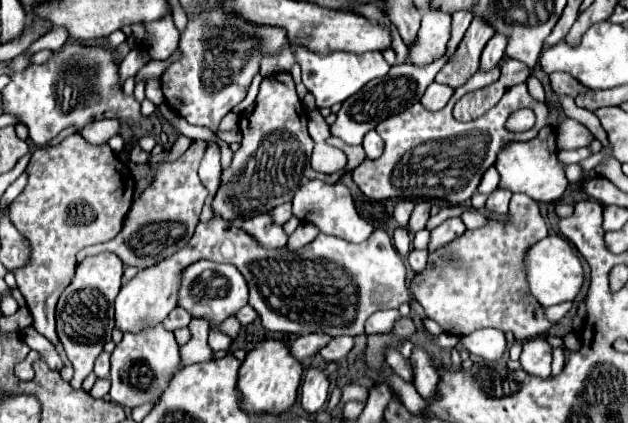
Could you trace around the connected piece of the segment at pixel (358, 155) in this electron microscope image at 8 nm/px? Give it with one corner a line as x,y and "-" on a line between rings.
330,137
330,139
328,139
328,143
330,143
330,145
334,145
334,147
338,147
338,149
342,149
342,151
346,153
346,157
348,157
348,165
346,165
344,173
348,173
348,171
356,169
356,167
366,159
366,153
364,153
364,149
362,149
360,145
358,145
358,147
350,147
350,145
340,143
336,137

